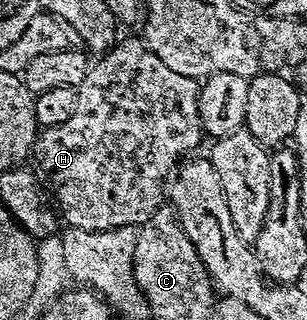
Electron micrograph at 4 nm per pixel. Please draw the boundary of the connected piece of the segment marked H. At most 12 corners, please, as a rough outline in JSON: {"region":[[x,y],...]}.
{"region":[[140,39],[30,154],[63,224],[144,225],[202,138],[201,82]]}

